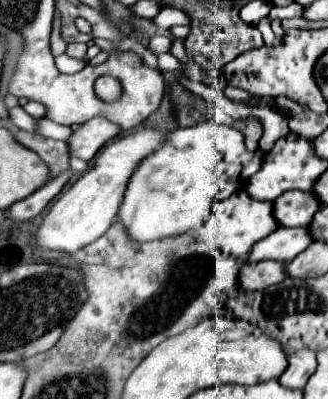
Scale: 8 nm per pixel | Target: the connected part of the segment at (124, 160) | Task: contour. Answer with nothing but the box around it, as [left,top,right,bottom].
[34,129,166,253]

